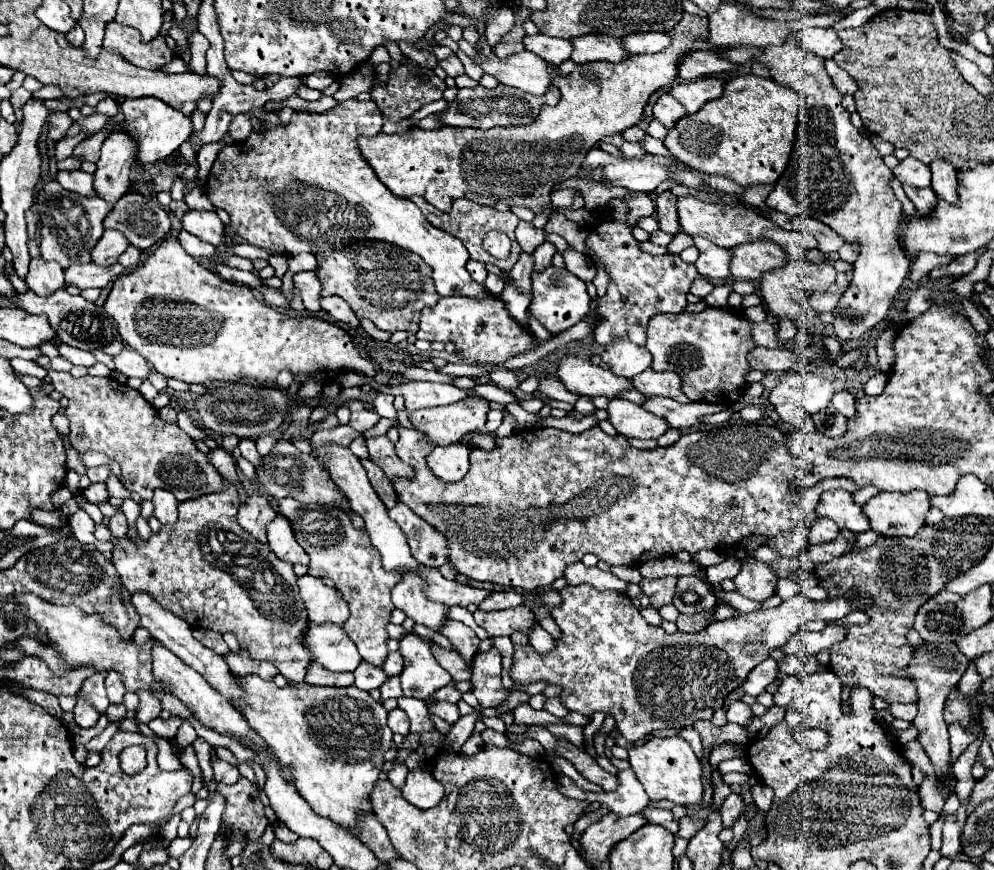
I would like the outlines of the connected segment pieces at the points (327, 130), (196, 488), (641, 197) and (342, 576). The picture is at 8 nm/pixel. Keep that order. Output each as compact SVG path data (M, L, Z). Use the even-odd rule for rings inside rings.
M347 99L339 103L339 115L323 113L323 115L309 115L297 113L297 121L289 125L273 125L263 119L253 117L259 121L265 131L251 131L251 135L241 141L223 147L217 155L216 161L207 178L206 194L213 207L221 207L231 215L231 227L251 245L257 245L271 255L297 255L297 253L321 253L327 249L349 247L357 241L387 241L399 245L407 251L413 251L425 259L427 265L433 267L433 281L435 289L441 297L449 295L463 295L463 297L485 297L485 287L475 283L465 269L469 261L469 253L463 243L427 223L421 215L421 209L413 205L409 199L395 197L375 175L375 171L365 163L357 147L357 137L361 133L379 133L383 125L383 115L377 111L373 101L361 103L355 99Z
M41 355L35 359L35 363L43 369L47 369L49 377L53 379L53 389L59 391L61 395L65 395L69 399L69 407L65 409L65 417L71 421L71 443L79 453L87 453L87 451L101 451L105 455L109 455L111 459L115 459L121 467L123 479L125 479L125 487L129 491L137 491L141 495L141 499L151 499L153 491L159 489L167 489L175 495L175 499L187 501L187 499L195 499L201 495L209 495L209 493L221 493L225 491L227 483L225 479L219 475L219 471L211 465L209 457L205 453L201 453L195 447L195 441L177 425L171 421L165 421L159 411L135 389L117 383L111 377L79 377L75 379L71 373L61 373L61 371L53 371L51 369L51 359L47 355Z
M631 193L625 197L629 205L627 223L601 221L589 231L587 247L605 263L611 273L607 295L599 299L597 313L601 325L593 331L593 339L601 345L615 343L617 339L629 339L635 345L645 345L647 323L655 313L681 313L687 305L687 293L693 279L699 275L695 265L679 259L679 255L649 255L639 249L637 239L631 235L631 227L639 217L653 215L653 201L645 193Z
M281 499L277 503L277 513L289 519L297 543L311 557L309 573L315 577L331 577L335 581L335 589L343 595L351 609L351 617L341 625L341 629L357 645L359 655L371 665L379 667L389 653L385 645L389 637L385 625L395 609L391 603L391 589L399 581L399 575L381 567L381 557L377 551L373 551L369 535L361 529L355 529L343 511L305 507L295 499Z

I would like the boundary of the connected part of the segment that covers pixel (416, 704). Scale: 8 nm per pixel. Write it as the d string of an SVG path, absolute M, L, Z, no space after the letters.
M399 697L399 707L407 713L407 717L411 721L411 733L425 733L425 731L433 729L431 721L429 721L429 709L423 699Z

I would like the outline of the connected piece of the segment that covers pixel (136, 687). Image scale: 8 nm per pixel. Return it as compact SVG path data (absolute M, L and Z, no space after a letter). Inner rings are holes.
M15 595L13 603L25 605L23 615L31 617L37 621L41 633L45 633L57 653L71 665L71 667L83 667L83 665L93 665L99 669L99 673L107 673L111 669L119 671L127 691L141 691L141 689L161 689L161 685L155 683L151 675L151 643L135 645L131 641L123 641L119 633L103 623L97 615L87 615L77 607L57 607L51 605L37 595Z

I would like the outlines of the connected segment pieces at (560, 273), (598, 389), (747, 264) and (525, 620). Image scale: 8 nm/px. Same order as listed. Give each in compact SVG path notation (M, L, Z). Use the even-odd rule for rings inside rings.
M551 265L545 271L533 271L533 289L531 291L533 291L533 299L531 299L529 311L551 333L561 333L561 331L569 329L577 321L581 321L589 313L589 307L591 307L591 299L587 295L585 283L581 279L577 279L575 275L569 275L569 271L565 271L565 267L559 269L555 265Z
M567 355L559 359L557 365L559 365L557 367L559 379L575 395L587 395L587 397L603 395L607 399L617 399L623 391L633 387L629 379L613 375L611 371L593 365L585 357Z
M759 239L753 243L743 243L731 249L731 277L759 281L763 273L777 269L785 261L785 251L769 239Z
M519 605L515 609L505 611L475 611L473 613L479 627L483 627L491 637L499 635L513 635L515 631L529 635L531 629L537 625L535 613L527 605Z

